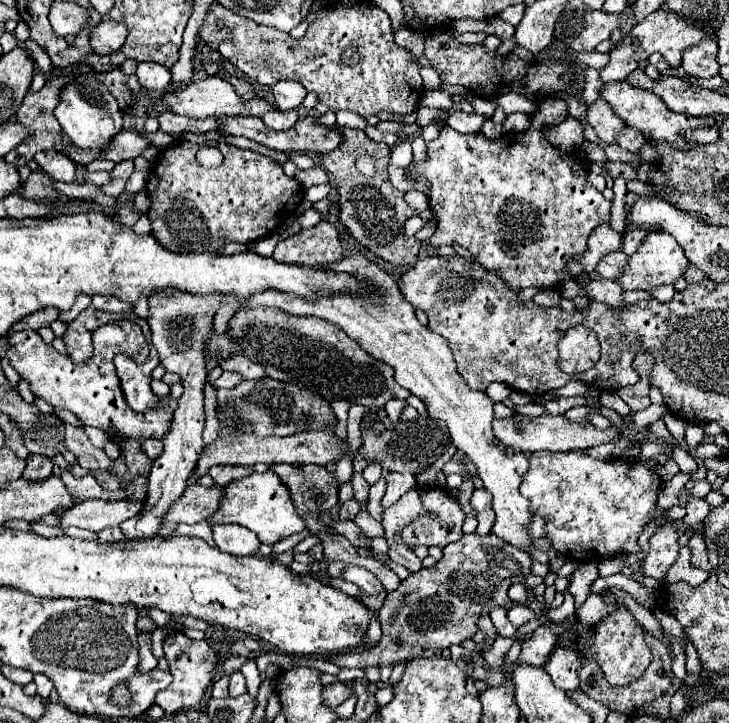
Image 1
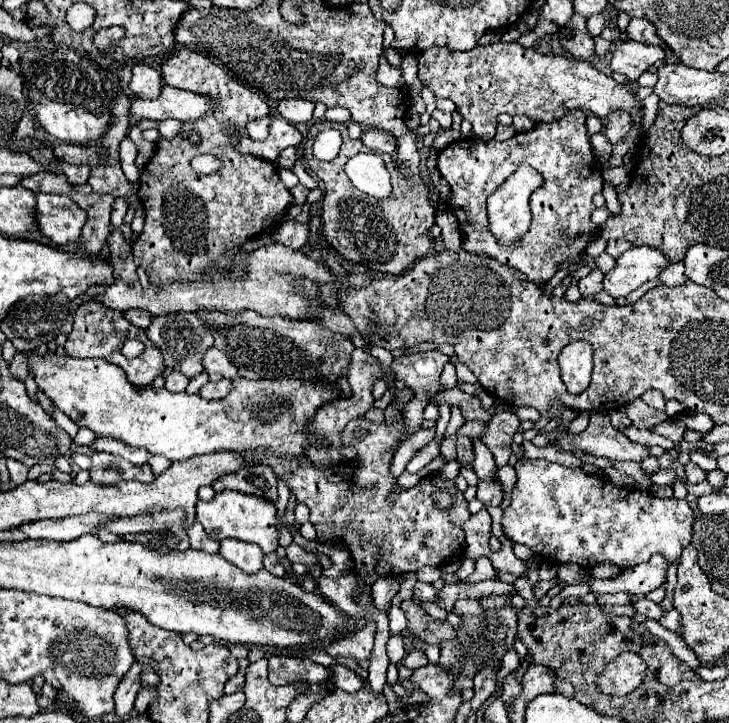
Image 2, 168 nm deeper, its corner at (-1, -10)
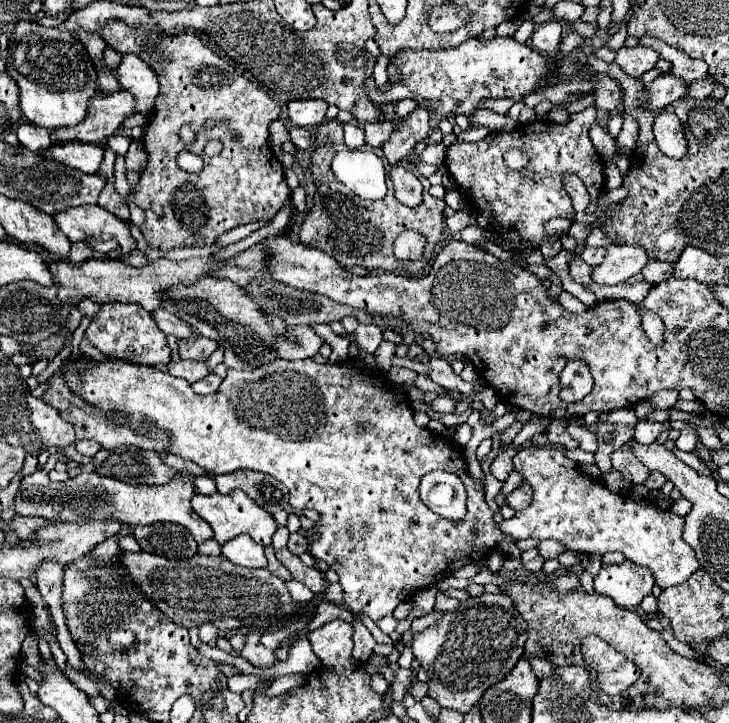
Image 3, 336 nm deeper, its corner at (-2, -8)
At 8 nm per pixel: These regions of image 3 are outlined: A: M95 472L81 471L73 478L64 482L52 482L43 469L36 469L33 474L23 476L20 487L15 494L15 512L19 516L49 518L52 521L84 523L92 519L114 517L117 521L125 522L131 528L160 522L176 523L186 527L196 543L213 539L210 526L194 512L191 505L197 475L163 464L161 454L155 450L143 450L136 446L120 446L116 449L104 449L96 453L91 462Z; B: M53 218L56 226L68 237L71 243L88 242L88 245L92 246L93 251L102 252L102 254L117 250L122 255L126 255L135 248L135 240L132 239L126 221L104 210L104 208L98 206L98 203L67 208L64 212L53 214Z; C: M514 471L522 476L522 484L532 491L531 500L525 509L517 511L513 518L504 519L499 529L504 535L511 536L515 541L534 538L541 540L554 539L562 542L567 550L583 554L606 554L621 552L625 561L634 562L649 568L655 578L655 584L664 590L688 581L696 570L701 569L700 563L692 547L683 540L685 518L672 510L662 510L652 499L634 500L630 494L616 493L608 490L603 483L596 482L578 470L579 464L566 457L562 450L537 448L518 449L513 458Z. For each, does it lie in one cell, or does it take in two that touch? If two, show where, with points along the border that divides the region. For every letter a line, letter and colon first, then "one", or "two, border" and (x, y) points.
A: two, border (176, 471), (169, 481), (162, 484), (128, 483), (114, 477), (95, 473)
B: one
C: one

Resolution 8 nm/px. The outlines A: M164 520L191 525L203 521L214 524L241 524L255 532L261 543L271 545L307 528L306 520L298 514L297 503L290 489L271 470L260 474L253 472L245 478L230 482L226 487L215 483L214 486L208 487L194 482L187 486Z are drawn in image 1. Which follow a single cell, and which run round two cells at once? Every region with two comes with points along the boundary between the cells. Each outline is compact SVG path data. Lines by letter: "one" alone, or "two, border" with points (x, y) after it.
A: two, border (224, 487), (220, 504), (209, 520)

